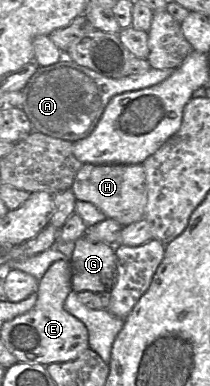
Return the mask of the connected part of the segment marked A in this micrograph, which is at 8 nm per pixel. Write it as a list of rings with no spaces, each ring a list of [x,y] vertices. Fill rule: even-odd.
[[[63,57],[59,62],[38,67],[22,89],[21,108],[29,118],[33,131],[47,136],[77,142],[88,137],[96,128],[107,104],[116,95],[157,85],[175,69],[151,68],[141,75],[109,78]]]

